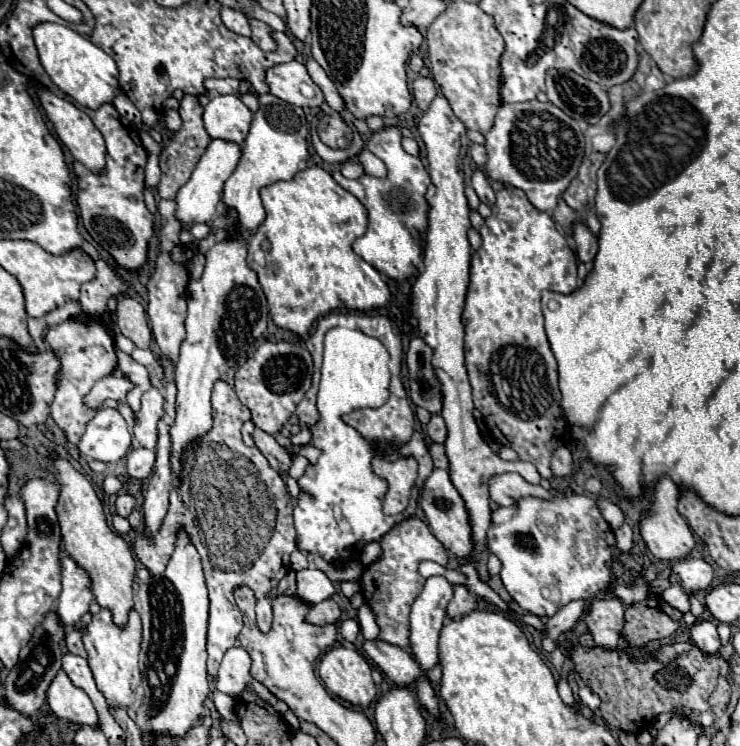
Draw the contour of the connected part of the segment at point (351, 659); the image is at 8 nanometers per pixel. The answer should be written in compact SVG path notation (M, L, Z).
M332 647L330 651L326 651L322 655L318 671L320 671L320 677L322 677L324 685L326 685L326 689L330 689L336 697L344 699L352 707L368 707L370 703L376 701L378 689L376 689L376 683L372 679L372 669L370 669L368 661L356 649Z

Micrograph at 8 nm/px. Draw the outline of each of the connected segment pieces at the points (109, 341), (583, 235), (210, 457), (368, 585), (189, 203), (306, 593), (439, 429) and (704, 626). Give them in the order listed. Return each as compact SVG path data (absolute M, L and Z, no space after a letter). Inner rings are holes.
M90 315L70 317L64 323L50 327L44 339L48 341L50 349L54 351L54 355L60 361L60 371L58 371L58 377L56 377L58 389L56 389L56 397L54 397L54 403L52 403L52 419L62 429L66 439L76 445L80 441L82 433L86 431L88 421L98 411L98 409L88 407L84 403L84 397L90 393L92 385L98 379L110 375L118 367L110 321L106 317L98 319L98 317L90 317Z
M574 223L574 241L576 241L576 253L580 261L594 261L598 253L598 239L590 233L590 229L582 223Z
M216 381L216 387L212 391L212 417L214 425L208 431L208 435L196 439L188 451L184 451L184 483L180 491L172 491L170 495L170 511L162 523L160 535L156 535L154 543L148 543L140 533L134 543L134 551L140 559L140 563L154 575L162 573L176 541L176 531L180 525L186 527L186 531L192 535L192 543L196 543L196 549L204 563L204 575L206 585L210 593L210 625L208 625L208 675L218 675L220 657L224 651L232 649L236 643L236 637L242 629L242 613L236 609L232 591L234 587L248 585L254 589L258 597L258 625L262 631L268 631L272 625L272 607L264 595L272 593L282 579L282 575L290 569L290 553L296 551L296 529L292 521L292 497L286 491L286 483L282 477L268 465L266 457L260 453L258 447L246 447L240 435L242 423L250 419L250 411L244 403L240 403L238 395L234 393L232 385L228 381Z
M408 517L396 527L392 527L392 531L388 531L380 539L380 547L382 547L382 555L372 565L364 567L364 573L360 577L362 595L364 595L364 601L370 605L376 617L376 623L380 627L378 641L396 645L412 655L412 647L408 639L410 635L408 615L410 615L412 603L416 601L418 593L424 589L424 583L426 583L426 579L418 573L418 565L426 559L436 561L440 565L448 565L448 551L432 535L428 525L418 517Z
M212 139L210 141L210 145L206 147L198 165L194 167L190 181L176 195L176 203L178 203L176 217L184 225L184 229L192 223L210 223L216 217L220 201L222 201L224 183L234 173L234 169L238 167L240 157L242 157L242 145L240 143L226 141L226 139Z
M302 569L296 575L298 575L296 593L300 595L300 599L304 599L310 605L316 605L316 603L332 597L336 591L330 577L320 569Z
M432 415L426 431L428 431L428 437L430 437L434 443L444 443L444 441L446 441L448 431L446 431L446 423L444 423L444 419L442 419L440 415Z
M704 619L696 621L690 627L690 635L692 635L692 641L700 647L700 651L704 651L704 653L718 653L720 637L718 637L716 625L712 621L704 621Z

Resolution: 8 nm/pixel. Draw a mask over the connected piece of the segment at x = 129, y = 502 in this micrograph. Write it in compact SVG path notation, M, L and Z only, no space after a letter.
M120 493L116 497L116 513L122 517L128 517L136 505L136 499L130 493Z

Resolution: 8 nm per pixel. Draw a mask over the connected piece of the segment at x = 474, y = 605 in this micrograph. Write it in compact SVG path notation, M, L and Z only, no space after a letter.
M452 585L452 589L454 589L454 597L448 603L448 611L446 611L448 619L462 619L478 609L478 597L470 593L464 585Z

